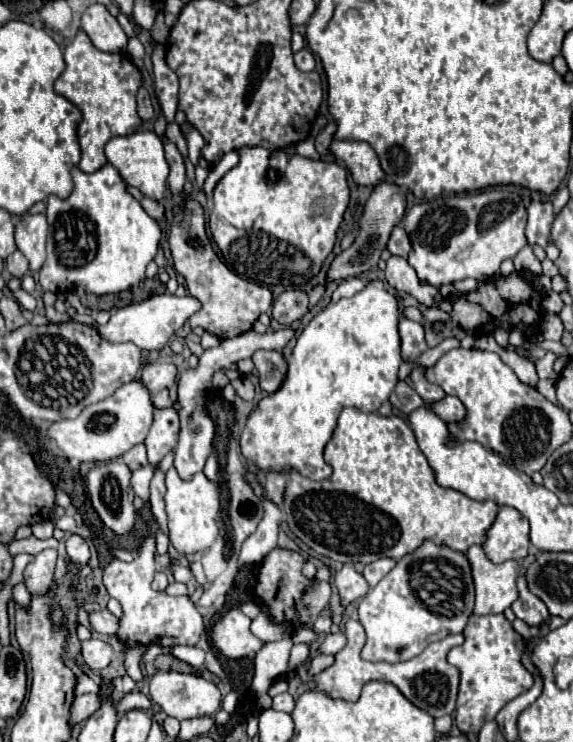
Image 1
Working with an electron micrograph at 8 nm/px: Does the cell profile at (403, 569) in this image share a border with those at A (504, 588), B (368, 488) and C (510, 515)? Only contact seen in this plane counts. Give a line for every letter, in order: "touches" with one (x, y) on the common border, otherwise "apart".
A: touches (473, 581)
B: touches (436, 544)
C: apart

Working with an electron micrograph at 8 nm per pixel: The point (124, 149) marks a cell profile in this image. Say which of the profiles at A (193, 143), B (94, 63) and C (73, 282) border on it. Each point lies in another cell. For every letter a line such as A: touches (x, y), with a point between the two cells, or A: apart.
A: apart
B: touches (115, 136)
C: touches (118, 172)

